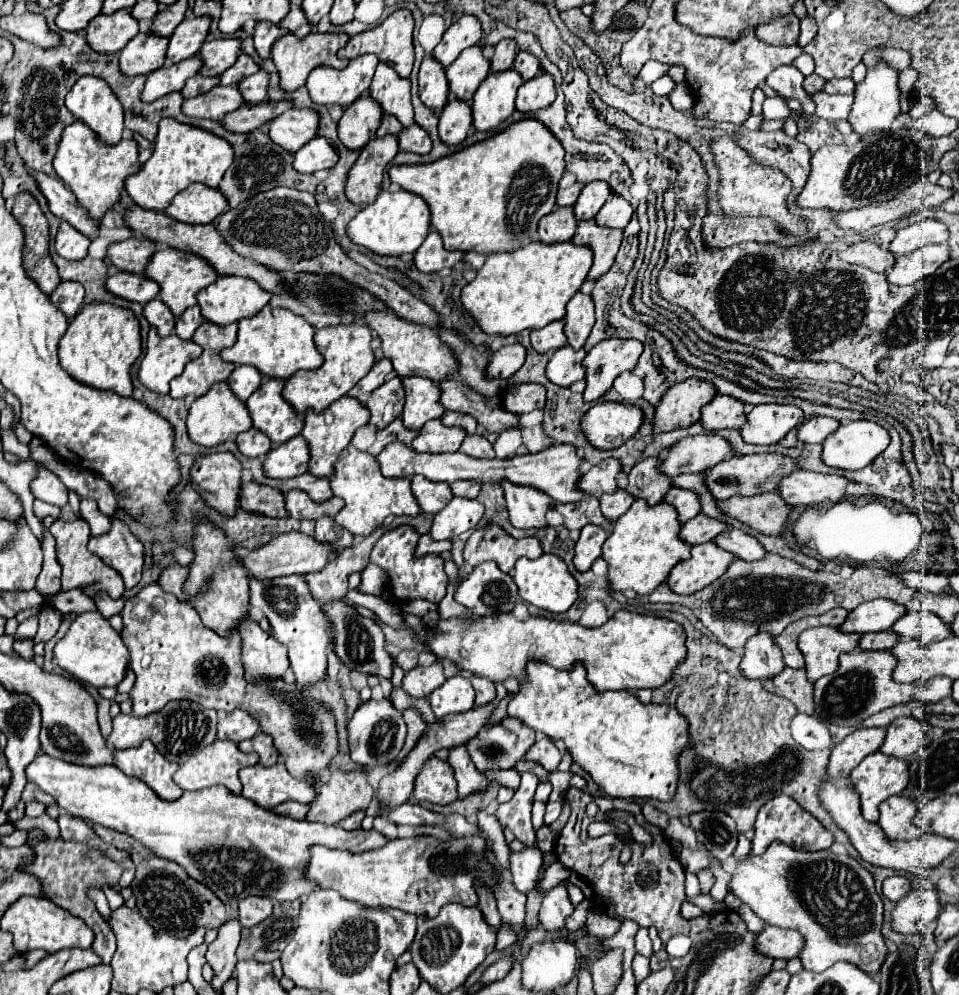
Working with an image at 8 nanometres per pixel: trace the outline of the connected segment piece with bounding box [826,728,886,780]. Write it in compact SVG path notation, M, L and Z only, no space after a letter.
M860 728L846 736L844 742L836 744L830 754L828 762L828 776L832 780L844 780L850 776L852 768L856 768L868 754L880 750L884 742L886 730L884 728Z

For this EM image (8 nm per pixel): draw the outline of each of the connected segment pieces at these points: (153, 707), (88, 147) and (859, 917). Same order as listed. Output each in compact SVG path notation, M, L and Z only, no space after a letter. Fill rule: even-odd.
M156 582L128 598L120 616L124 620L120 636L130 650L130 668L136 674L134 688L130 690L134 716L160 712L170 700L192 700L204 708L222 712L240 708L260 722L264 734L274 738L274 746L284 754L284 764L292 776L302 778L314 774L316 784L320 784L320 772L328 768L338 752L332 714L310 698L304 698L296 686L284 680L248 684L244 680L242 640L236 632L230 638L220 638L214 630L208 630L202 624L198 612L190 604L162 592Z
M74 122L62 132L62 140L54 158L54 170L58 178L74 192L78 204L82 204L88 216L92 220L102 220L102 216L120 202L124 180L140 172L138 146L134 140L122 140L116 146L104 146L82 122Z
M774 842L764 856L750 854L738 862L730 892L748 904L766 924L792 928L802 934L804 948L798 958L804 970L824 972L832 964L844 960L876 976L880 964L884 964L888 948L880 932L884 922L882 900L876 894L872 874L852 856L838 856L830 850L804 852ZM856 898L862 902L862 912L850 912L860 906L850 904Z

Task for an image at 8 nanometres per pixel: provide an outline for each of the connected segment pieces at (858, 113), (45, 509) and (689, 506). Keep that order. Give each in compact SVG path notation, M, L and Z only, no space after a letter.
M876 64L874 68L868 70L866 78L862 84L856 86L854 92L854 104L848 116L848 122L852 126L852 130L862 138L868 132L876 132L876 130L890 130L894 118L900 114L900 106L898 106L898 70L886 66L886 64Z
M34 500L34 514L36 514L40 520L46 518L46 516L58 518L60 508L58 508L58 506L52 506L52 504L46 504L46 502L42 502L42 500Z
M670 488L668 494L664 496L666 504L672 504L678 512L678 520L680 524L688 522L690 518L694 518L696 514L700 514L700 504L698 504L698 496L690 490L682 490L682 488Z

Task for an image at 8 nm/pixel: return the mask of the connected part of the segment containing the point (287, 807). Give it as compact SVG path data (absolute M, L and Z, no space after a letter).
M280 804L276 808L272 808L274 814L278 816L288 816L294 820L304 820L306 812L308 812L308 804Z

